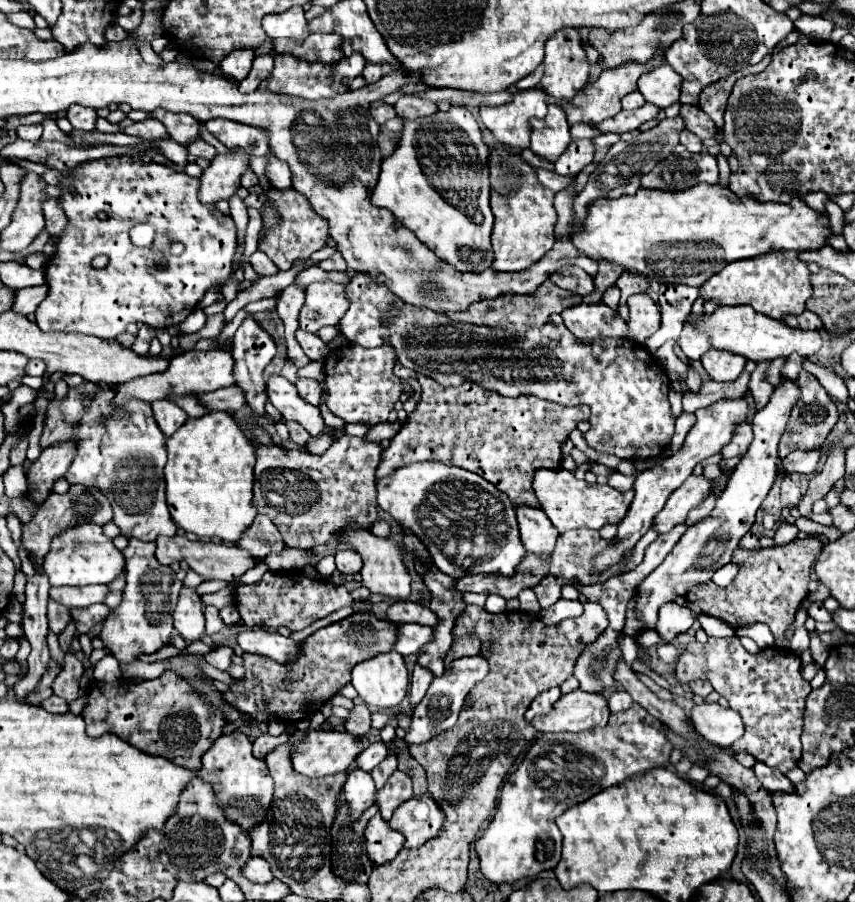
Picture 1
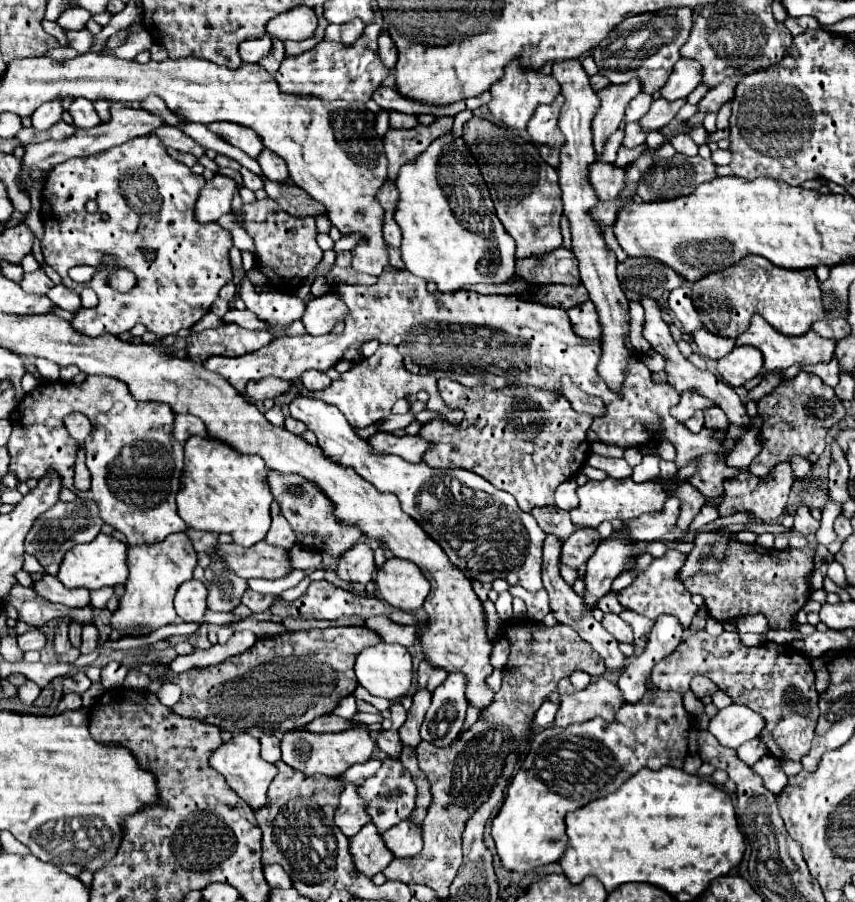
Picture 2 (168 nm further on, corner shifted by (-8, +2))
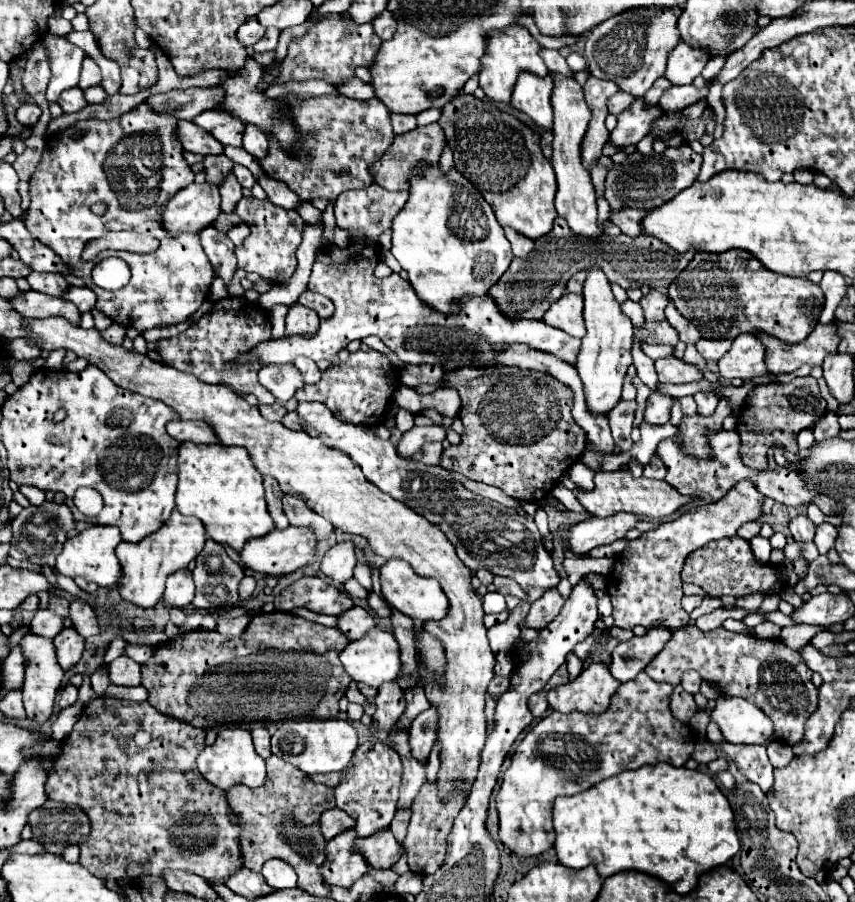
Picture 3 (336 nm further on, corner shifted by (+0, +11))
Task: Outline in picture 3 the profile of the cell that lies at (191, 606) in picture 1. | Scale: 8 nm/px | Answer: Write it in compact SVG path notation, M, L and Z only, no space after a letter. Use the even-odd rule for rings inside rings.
M180 569L166 579L166 589L164 589L164 601L170 607L188 607L194 599L194 581L192 573L188 569Z

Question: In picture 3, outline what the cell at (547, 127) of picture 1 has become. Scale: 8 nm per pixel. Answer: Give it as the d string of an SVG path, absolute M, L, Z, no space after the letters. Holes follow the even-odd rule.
M522 71L512 91L512 105L526 113L536 125L550 129L552 127L552 75L538 77L530 71Z

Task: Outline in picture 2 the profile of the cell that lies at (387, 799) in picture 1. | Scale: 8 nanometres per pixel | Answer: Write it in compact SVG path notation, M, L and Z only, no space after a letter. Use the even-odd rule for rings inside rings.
M384 758L382 762L382 768L378 770L376 776L368 778L362 786L362 796L368 800L368 812L370 812L370 818L372 822L378 826L380 832L386 832L388 828L392 828L394 824L398 824L400 820L408 818L414 810L414 802L416 802L416 784L412 780L412 776L402 768L402 764L398 760L390 760L390 758ZM386 780L394 780L396 786L388 786Z

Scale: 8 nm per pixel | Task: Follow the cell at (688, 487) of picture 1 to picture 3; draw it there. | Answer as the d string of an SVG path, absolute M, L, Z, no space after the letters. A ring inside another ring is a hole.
M590 515L566 531L566 545L574 555L584 555L594 547L622 539L638 521L636 515L610 515L604 519Z

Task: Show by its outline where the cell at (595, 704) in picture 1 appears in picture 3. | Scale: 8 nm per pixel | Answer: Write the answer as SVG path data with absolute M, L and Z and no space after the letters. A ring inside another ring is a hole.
M590 663L574 681L550 691L548 703L560 713L604 713L618 687L604 663Z

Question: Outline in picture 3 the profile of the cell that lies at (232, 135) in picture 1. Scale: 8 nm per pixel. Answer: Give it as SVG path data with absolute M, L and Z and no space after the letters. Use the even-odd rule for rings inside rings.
M204 111L194 119L198 127L208 131L214 139L218 139L222 145L232 145L232 147L242 147L242 131L244 123L236 117L232 117L226 111Z

